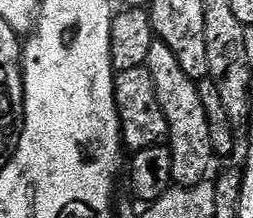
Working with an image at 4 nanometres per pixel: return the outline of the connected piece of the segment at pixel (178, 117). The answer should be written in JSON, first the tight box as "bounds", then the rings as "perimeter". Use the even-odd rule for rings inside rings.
{"bounds":[144,40,214,187],"perimeter":[[[159,40],[153,42],[150,56],[146,56],[144,65],[148,67],[150,76],[154,76],[154,88],[158,88],[158,104],[162,104],[162,112],[168,125],[168,141],[172,152],[173,183],[177,187],[197,186],[209,177],[208,165],[214,162],[212,145],[210,144],[210,124],[206,120],[206,108],[202,108],[200,87],[192,78],[182,72],[174,52],[166,48]]]}

